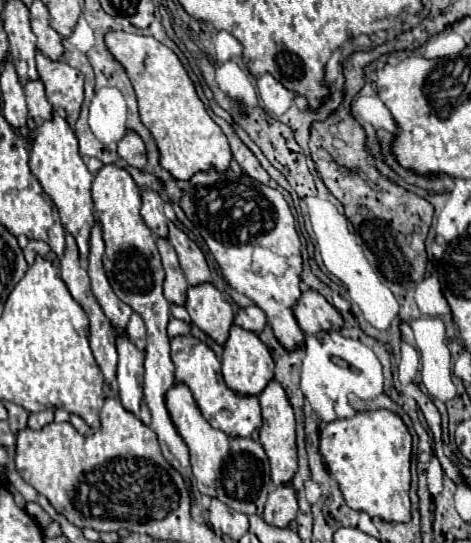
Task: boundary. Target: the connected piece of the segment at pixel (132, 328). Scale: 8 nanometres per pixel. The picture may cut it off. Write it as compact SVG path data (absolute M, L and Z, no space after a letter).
M136 312L130 316L130 322L128 322L128 338L134 342L134 346L144 352L144 346L146 346L146 328L144 328L144 322L140 320L140 316L136 316Z

